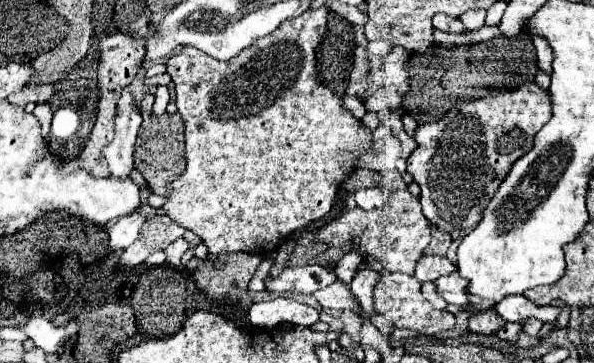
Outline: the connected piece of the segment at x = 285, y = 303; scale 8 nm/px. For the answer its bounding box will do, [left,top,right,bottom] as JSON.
[249,297,319,327]

